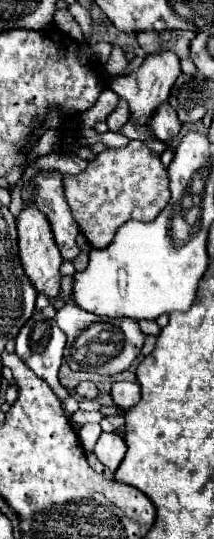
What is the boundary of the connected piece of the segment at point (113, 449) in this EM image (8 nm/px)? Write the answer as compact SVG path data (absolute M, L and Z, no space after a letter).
M102 433L94 447L94 453L110 471L116 471L126 455L126 443L116 433Z

